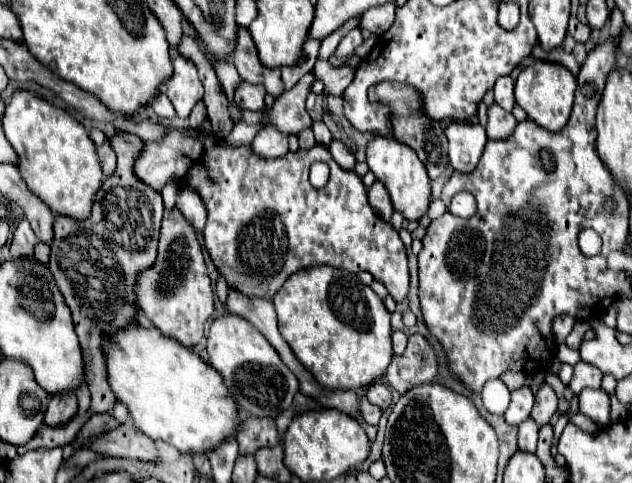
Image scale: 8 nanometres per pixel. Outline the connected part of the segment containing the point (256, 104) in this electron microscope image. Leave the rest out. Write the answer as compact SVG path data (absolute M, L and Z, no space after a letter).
M238 83L236 91L234 91L234 101L238 103L240 109L248 109L248 111L262 111L264 109L264 95L266 89L262 85L252 85L252 83Z

